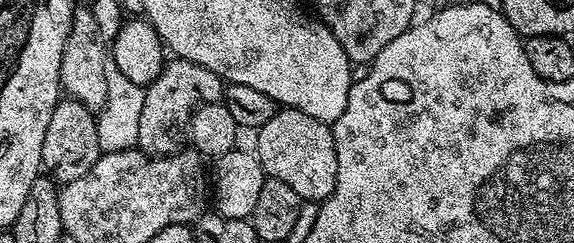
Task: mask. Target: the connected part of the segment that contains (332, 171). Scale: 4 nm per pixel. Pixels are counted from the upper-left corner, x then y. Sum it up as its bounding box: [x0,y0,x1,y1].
[254,107,338,203]

